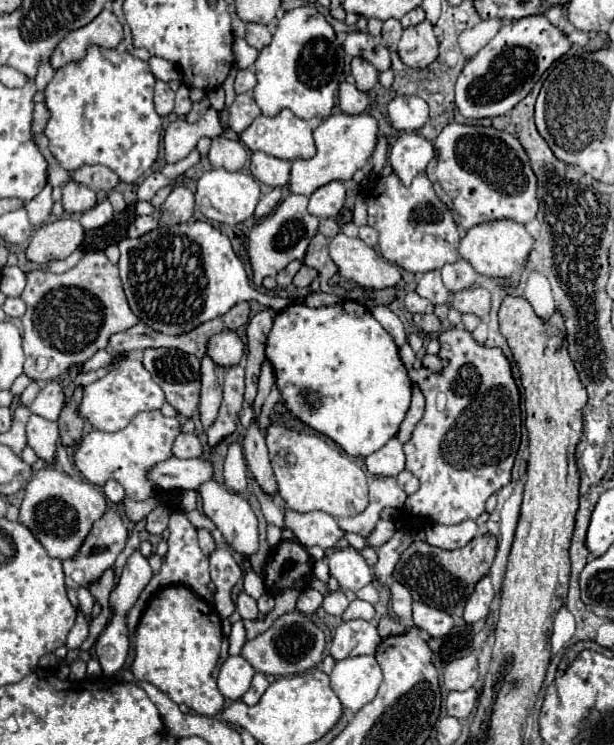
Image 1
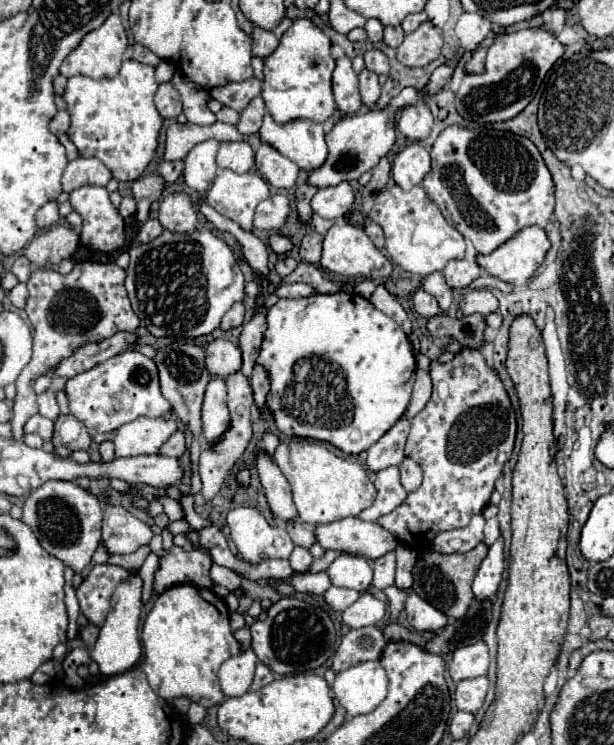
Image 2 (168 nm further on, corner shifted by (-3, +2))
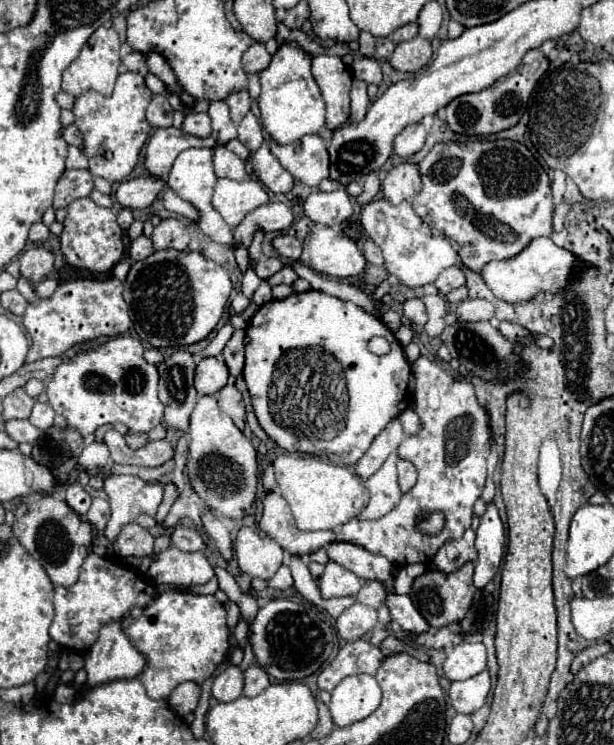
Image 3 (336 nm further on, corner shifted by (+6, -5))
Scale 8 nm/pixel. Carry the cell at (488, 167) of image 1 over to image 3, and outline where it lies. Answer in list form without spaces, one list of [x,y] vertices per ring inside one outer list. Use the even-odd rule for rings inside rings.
[[[469,140],[469,142],[441,142],[431,148],[431,152],[419,164],[423,178],[421,192],[411,200],[415,214],[427,222],[433,230],[447,236],[455,246],[465,268],[481,272],[481,268],[491,260],[507,260],[523,252],[523,248],[539,236],[553,234],[553,196],[551,180],[543,166],[537,166],[535,156],[521,144],[513,140]]]

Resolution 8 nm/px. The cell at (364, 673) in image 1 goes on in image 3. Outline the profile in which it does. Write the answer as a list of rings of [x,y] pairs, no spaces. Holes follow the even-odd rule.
[[[347,676],[331,692],[331,716],[339,728],[373,714],[381,702],[381,688],[373,676]]]

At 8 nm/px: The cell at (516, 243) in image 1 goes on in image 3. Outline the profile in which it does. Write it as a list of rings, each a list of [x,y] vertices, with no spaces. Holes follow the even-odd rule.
[[[535,238],[519,256],[509,258],[509,260],[489,262],[483,268],[481,278],[493,290],[495,298],[515,304],[515,302],[523,302],[523,300],[533,300],[539,294],[557,294],[559,290],[563,290],[567,286],[567,282],[571,278],[579,276],[579,270],[583,266],[585,264],[579,262],[579,258],[575,258],[575,254],[571,254],[565,248],[559,248],[557,244],[553,244],[551,238]]]

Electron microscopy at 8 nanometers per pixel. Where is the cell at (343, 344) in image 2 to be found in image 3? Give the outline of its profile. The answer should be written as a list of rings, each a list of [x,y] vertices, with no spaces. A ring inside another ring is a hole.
[[[317,290],[291,294],[291,298],[271,300],[259,306],[245,328],[243,378],[251,394],[255,416],[271,440],[289,452],[315,454],[331,458],[335,464],[349,466],[357,464],[387,422],[409,406],[409,398],[413,398],[409,384],[415,384],[411,364],[405,358],[401,344],[377,316],[353,302]],[[373,336],[383,336],[391,342],[391,352],[387,356],[369,352],[367,342]]]

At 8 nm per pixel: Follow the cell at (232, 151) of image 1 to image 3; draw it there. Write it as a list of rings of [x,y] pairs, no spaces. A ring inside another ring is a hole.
[[[225,146],[215,148],[213,166],[215,166],[215,174],[219,178],[229,178],[235,182],[245,180],[245,162],[237,154],[227,150]]]

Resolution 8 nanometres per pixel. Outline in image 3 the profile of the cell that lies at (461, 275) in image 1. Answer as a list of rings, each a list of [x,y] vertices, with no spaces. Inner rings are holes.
[[[451,266],[451,268],[443,270],[439,274],[439,278],[435,280],[435,286],[441,294],[447,294],[447,292],[451,292],[463,284],[465,284],[465,276],[463,276],[463,270],[459,266]]]

